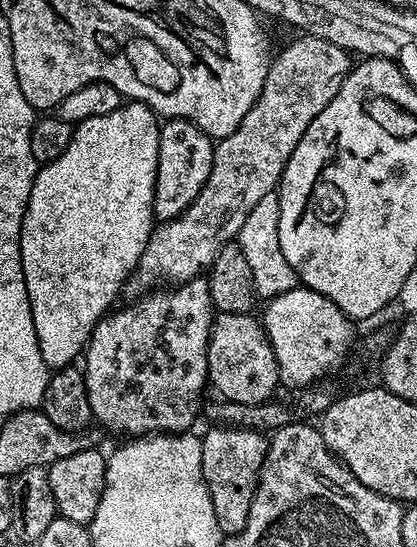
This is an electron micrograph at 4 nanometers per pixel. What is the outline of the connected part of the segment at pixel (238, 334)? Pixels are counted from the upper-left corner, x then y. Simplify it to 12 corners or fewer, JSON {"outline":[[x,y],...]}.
{"outline":[[219,313],[208,346],[225,401],[269,403],[281,387],[255,315]]}

